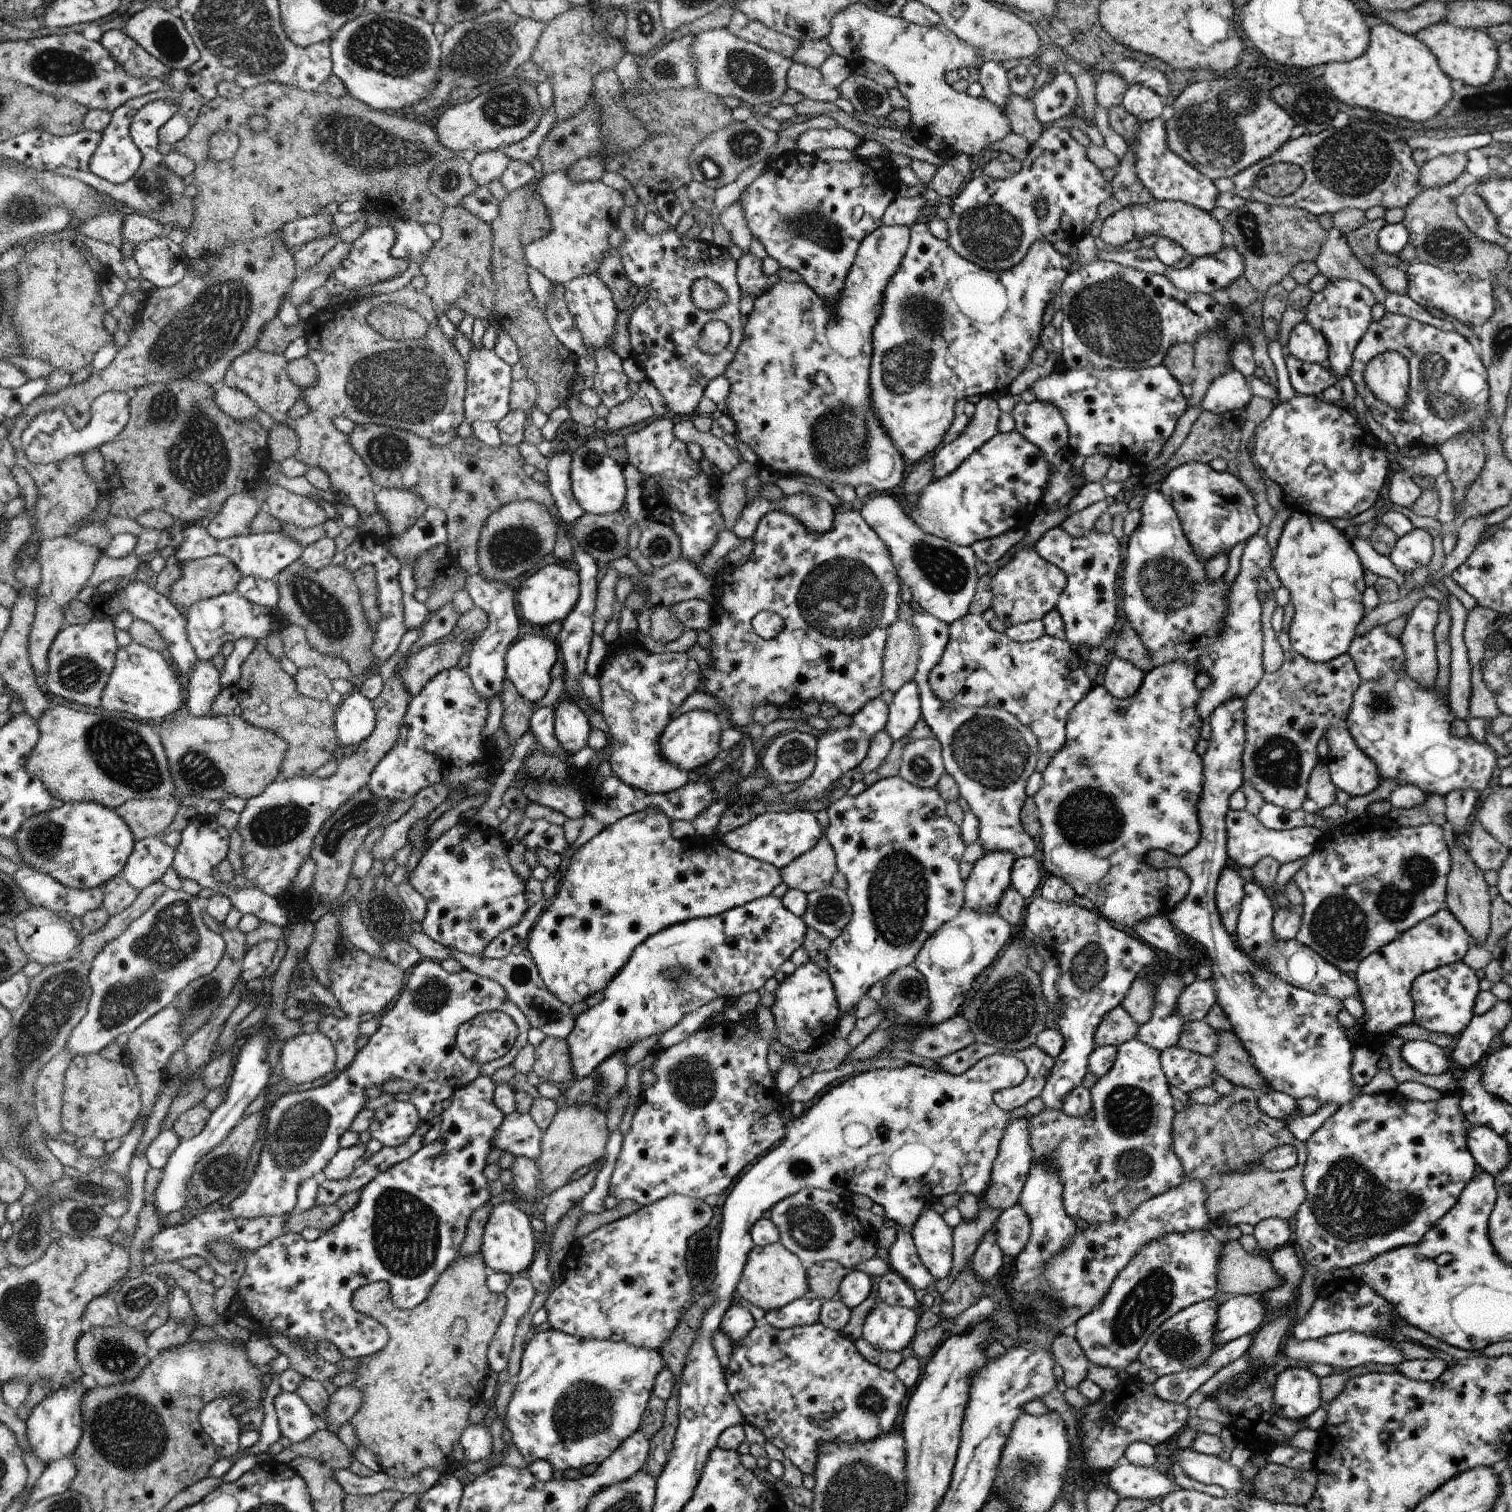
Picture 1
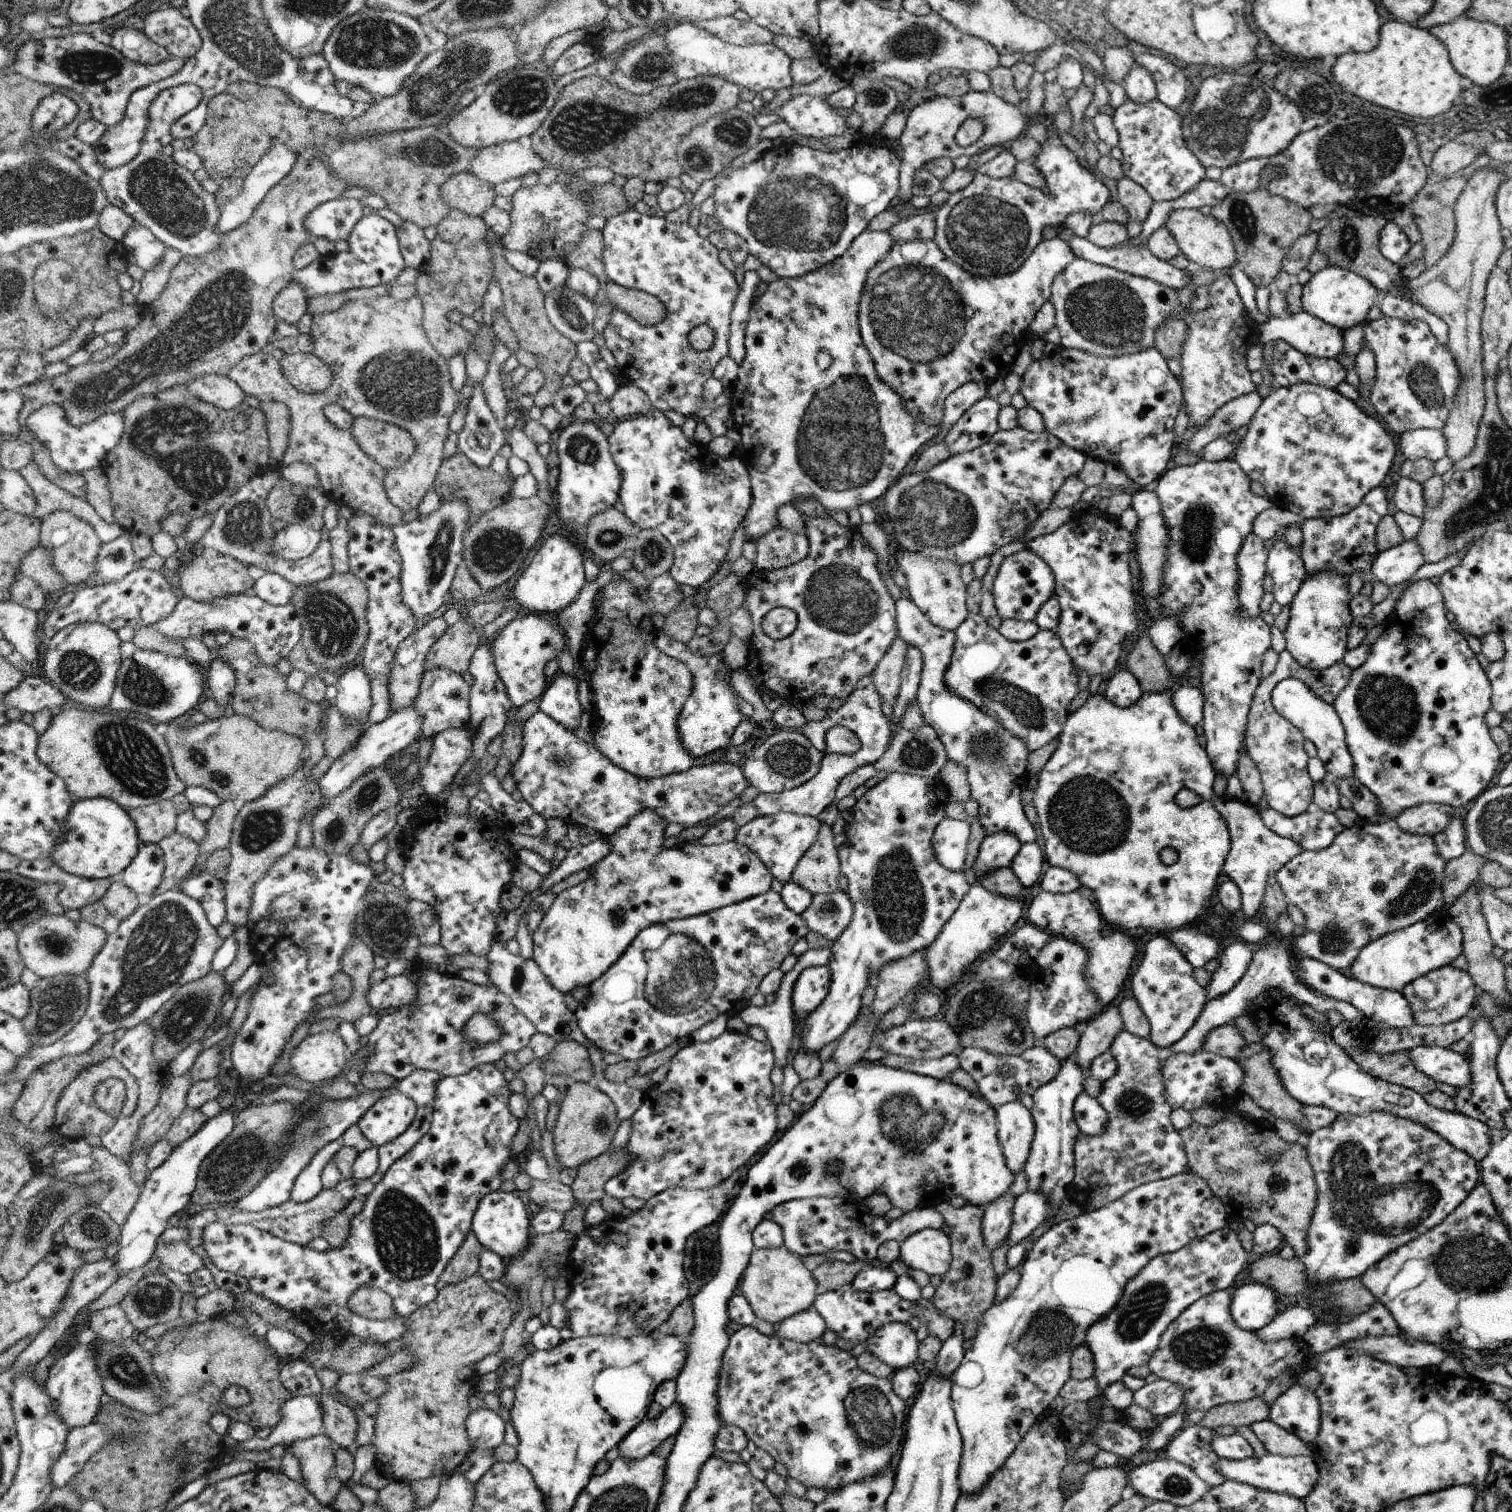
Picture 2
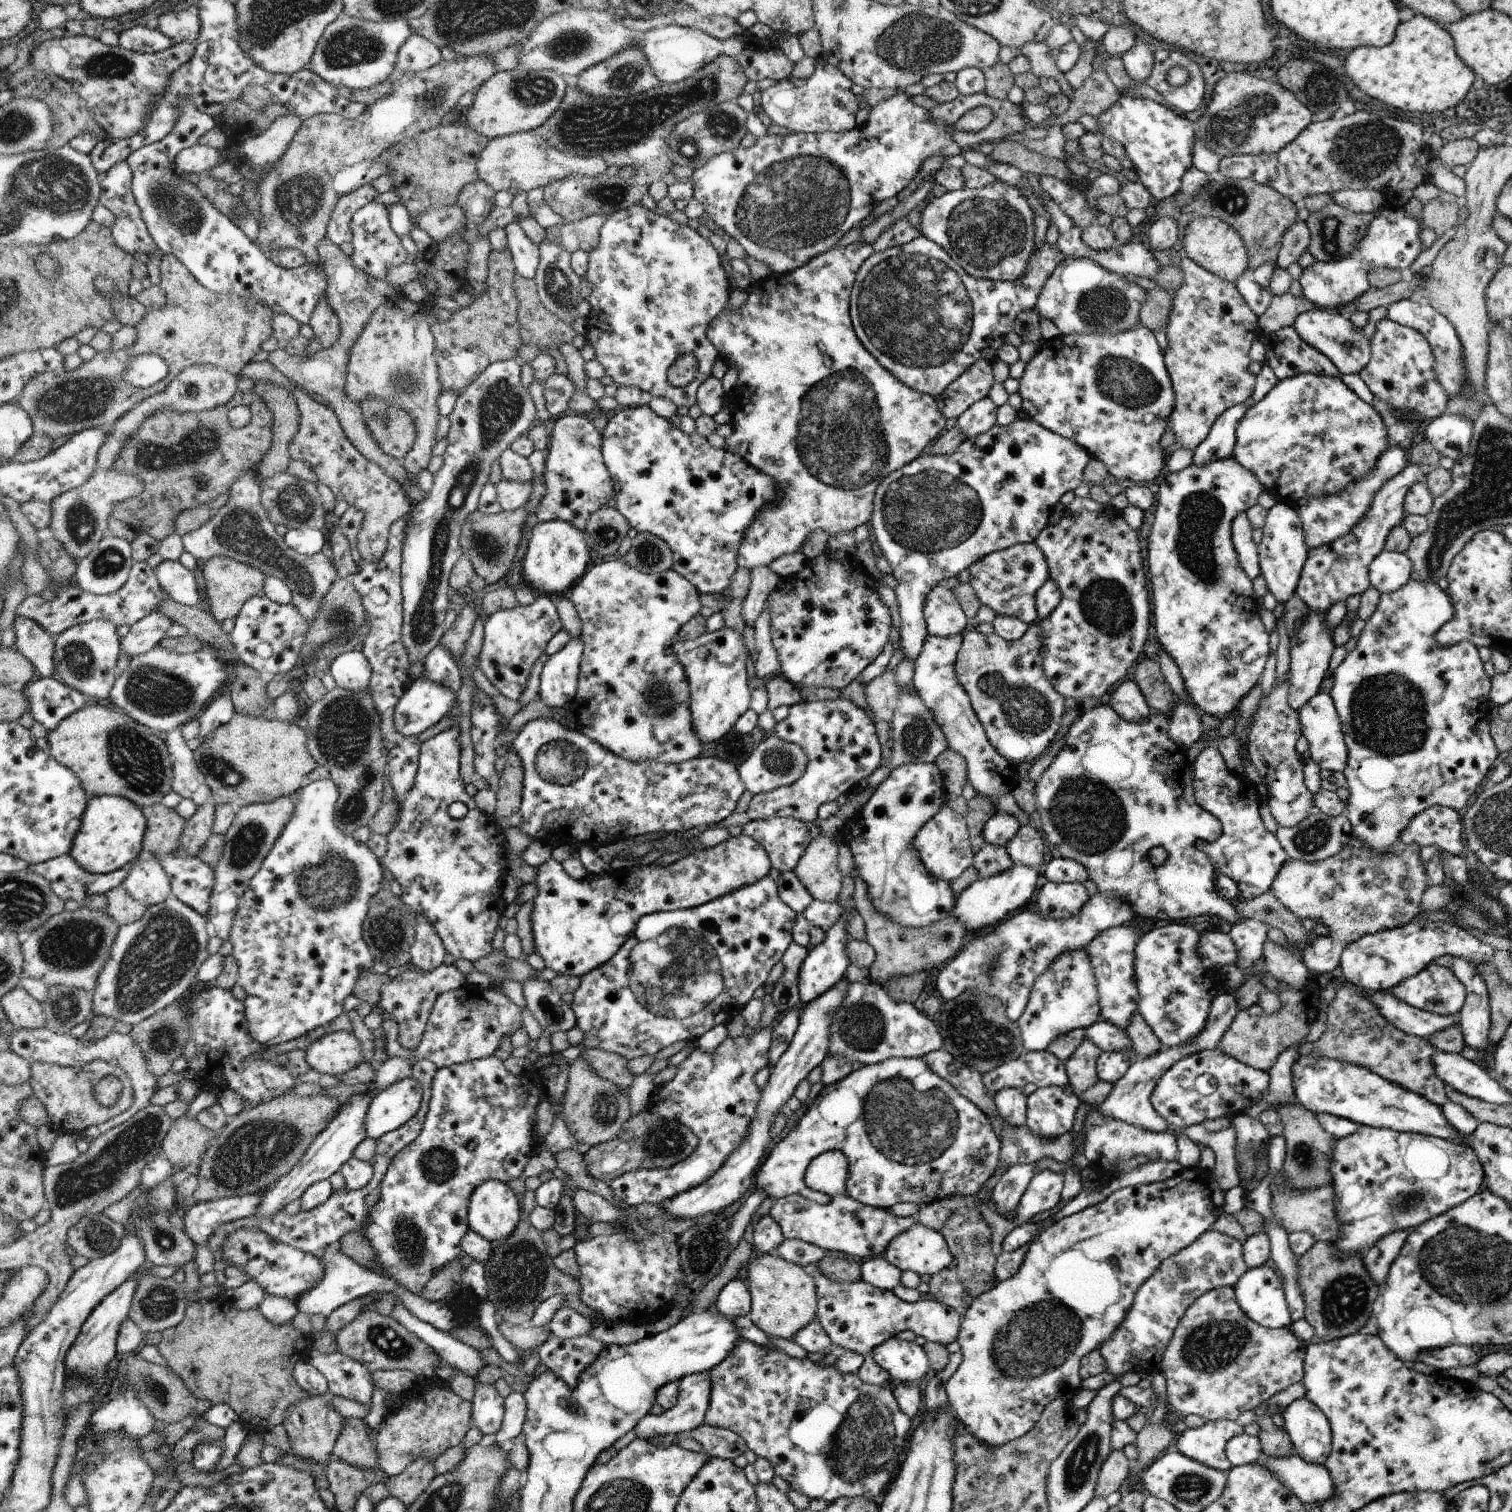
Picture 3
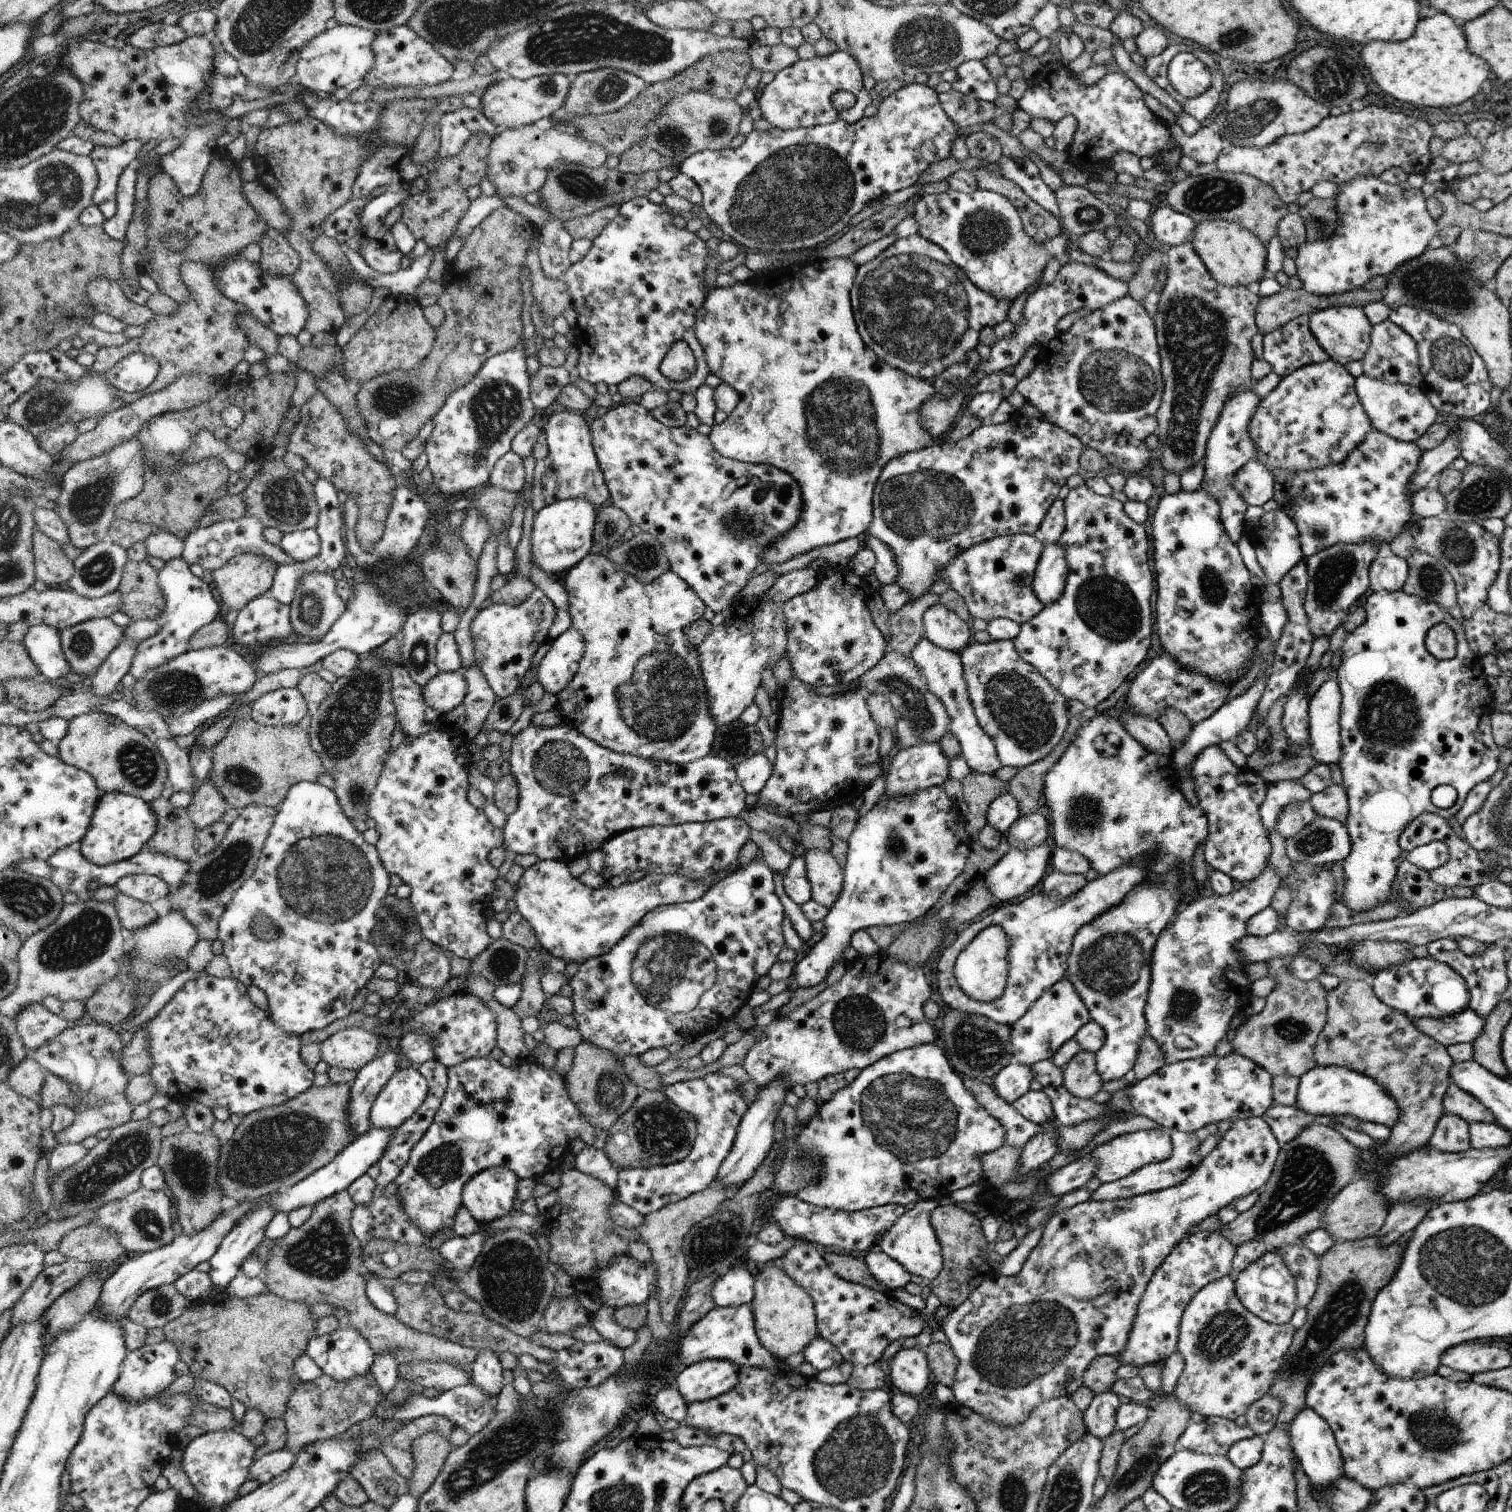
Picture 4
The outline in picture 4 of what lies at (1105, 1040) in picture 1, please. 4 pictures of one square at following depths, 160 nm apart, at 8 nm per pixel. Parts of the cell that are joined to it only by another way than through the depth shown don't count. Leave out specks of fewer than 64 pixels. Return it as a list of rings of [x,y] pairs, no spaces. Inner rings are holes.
[[[1079,1051],[1063,1068],[1063,1085],[1074,1097],[1092,1099],[1103,1084],[1092,1051]]]

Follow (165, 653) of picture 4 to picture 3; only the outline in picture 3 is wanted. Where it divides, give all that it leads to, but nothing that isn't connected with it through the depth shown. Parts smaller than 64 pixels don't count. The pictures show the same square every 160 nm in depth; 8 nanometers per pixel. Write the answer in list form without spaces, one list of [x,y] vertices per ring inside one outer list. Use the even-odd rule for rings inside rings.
[[[163,561],[154,570],[160,588],[172,601],[200,608],[198,602],[202,596],[198,594],[198,582],[188,568],[184,568],[180,562]]]

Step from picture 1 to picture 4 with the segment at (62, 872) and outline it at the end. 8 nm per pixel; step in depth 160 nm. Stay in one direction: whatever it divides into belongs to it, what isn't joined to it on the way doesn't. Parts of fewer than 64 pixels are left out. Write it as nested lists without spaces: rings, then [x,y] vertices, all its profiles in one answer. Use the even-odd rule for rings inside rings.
[[[106,793],[100,799],[92,827],[83,841],[83,854],[93,864],[109,866],[132,859],[140,853],[144,842],[150,842],[155,835],[157,821],[151,812],[150,804],[134,795]]]

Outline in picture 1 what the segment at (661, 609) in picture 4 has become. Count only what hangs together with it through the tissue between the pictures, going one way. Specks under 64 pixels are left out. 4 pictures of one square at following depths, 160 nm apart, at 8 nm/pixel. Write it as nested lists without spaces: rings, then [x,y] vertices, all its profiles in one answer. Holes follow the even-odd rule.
[[[634,634],[629,639],[621,635],[608,644],[608,654],[597,676],[602,695],[601,715],[608,725],[607,733],[612,734],[614,751],[609,763],[614,776],[632,788],[643,790],[649,795],[666,795],[679,788],[686,787],[688,773],[676,765],[670,764],[659,753],[659,738],[672,720],[672,713],[699,687],[700,666],[686,651],[679,653],[649,653],[636,640]]]

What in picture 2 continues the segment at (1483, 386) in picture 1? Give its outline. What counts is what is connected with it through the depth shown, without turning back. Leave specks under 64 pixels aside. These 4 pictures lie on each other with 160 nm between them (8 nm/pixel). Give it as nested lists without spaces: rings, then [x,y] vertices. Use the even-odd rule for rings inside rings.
[[[1386,315],[1365,322],[1362,344],[1374,352],[1376,381],[1368,400],[1383,416],[1384,424],[1400,435],[1416,429],[1442,430],[1463,376],[1447,344],[1441,345],[1423,320],[1405,321]]]

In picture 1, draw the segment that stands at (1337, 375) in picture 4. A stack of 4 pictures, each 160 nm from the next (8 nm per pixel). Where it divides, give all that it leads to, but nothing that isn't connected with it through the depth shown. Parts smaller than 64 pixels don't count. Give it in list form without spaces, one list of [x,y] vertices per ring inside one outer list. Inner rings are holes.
[[[1296,393],[1287,402],[1280,402],[1256,428],[1253,436],[1256,437],[1254,459],[1280,485],[1285,504],[1291,510],[1318,515],[1328,520],[1354,518],[1374,506],[1378,492],[1386,484],[1388,452],[1383,444],[1360,424],[1356,416],[1351,416],[1345,409],[1326,401],[1322,394],[1308,396]]]

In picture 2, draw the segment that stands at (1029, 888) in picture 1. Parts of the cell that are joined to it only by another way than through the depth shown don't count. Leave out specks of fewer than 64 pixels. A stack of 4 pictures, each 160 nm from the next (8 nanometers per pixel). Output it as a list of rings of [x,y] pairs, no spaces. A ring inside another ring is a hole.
[[[1036,842],[1024,843],[1018,855],[1015,856],[1011,869],[1024,888],[1030,888],[1038,882],[1040,874],[1042,874],[1042,866],[1044,866],[1045,857],[1042,850]]]

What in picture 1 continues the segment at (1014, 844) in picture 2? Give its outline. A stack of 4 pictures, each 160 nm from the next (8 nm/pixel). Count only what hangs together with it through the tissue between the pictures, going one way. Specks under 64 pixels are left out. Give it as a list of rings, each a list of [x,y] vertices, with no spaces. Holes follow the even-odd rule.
[[[1008,851],[984,852],[966,880],[963,906],[979,913],[994,913],[1003,892],[1011,886],[1015,860]]]

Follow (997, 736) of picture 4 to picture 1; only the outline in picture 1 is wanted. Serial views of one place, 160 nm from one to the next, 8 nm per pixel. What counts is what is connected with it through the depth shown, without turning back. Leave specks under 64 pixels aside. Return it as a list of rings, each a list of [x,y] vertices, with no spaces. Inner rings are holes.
[[[969,612],[949,624],[948,644],[939,663],[929,672],[928,682],[932,692],[945,703],[1006,709],[1037,736],[1044,752],[1054,752],[1056,755],[1066,742],[1065,726],[1070,711],[1095,686],[1084,668],[1081,652],[1068,641],[1044,634],[1036,640],[1021,643],[1012,640],[1006,633],[992,630],[982,615]]]

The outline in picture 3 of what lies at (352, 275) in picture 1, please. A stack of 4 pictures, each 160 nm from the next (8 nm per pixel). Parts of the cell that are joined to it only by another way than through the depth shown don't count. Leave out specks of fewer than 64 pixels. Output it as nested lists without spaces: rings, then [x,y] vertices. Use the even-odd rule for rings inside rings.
[[[188,98],[180,100],[176,110],[178,110],[178,120],[168,136],[164,136],[163,140],[154,144],[140,148],[139,151],[127,157],[128,166],[132,170],[132,194],[134,194],[142,220],[152,236],[153,243],[162,250],[164,255],[176,256],[195,274],[200,284],[206,284],[206,288],[214,292],[224,292],[225,295],[256,296],[262,304],[267,304],[268,308],[272,308],[276,314],[290,314],[301,325],[309,323],[319,301],[325,297],[328,282],[326,282],[323,268],[320,265],[308,263],[296,269],[279,267],[272,258],[254,246],[246,234],[230,222],[229,218],[220,214],[206,198],[202,198],[202,192],[194,184],[184,180],[186,174],[182,174],[175,167],[176,156],[186,148],[197,145],[199,138],[214,129],[217,123],[210,116],[202,114],[194,106],[194,102]],[[370,202],[360,208],[352,218],[351,232],[353,235],[352,246],[354,247],[355,262],[358,269],[366,272],[366,275],[380,281],[386,278],[388,270],[409,261],[401,239],[392,231],[387,205]]]

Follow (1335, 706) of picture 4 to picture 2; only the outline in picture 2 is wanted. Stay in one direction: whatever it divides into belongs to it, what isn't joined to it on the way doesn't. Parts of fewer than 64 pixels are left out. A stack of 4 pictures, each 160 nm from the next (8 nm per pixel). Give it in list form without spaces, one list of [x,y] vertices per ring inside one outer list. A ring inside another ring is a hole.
[[[1293,678],[1281,680],[1274,687],[1271,701],[1280,716],[1299,728],[1304,738],[1314,743],[1317,757],[1324,763],[1328,773],[1333,774],[1336,779],[1354,776],[1355,764],[1345,741],[1345,728],[1332,705],[1317,697],[1304,682]]]

